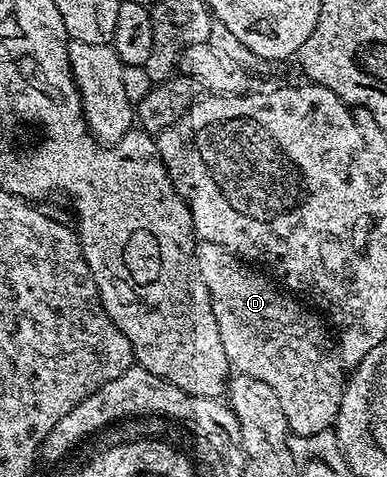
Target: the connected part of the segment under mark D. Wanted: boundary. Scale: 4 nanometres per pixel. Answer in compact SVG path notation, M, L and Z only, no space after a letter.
M198 240L195 243L194 265L208 290L212 314L216 314L216 330L220 330L220 342L224 342L224 354L228 354L231 369L244 376L260 378L260 382L272 386L276 398L280 398L280 407L284 409L286 426L291 433L308 436L329 429L340 410L344 365L335 337L328 331L323 317L301 299L283 291L269 275L261 276L257 267L224 246L216 246L216 242Z

